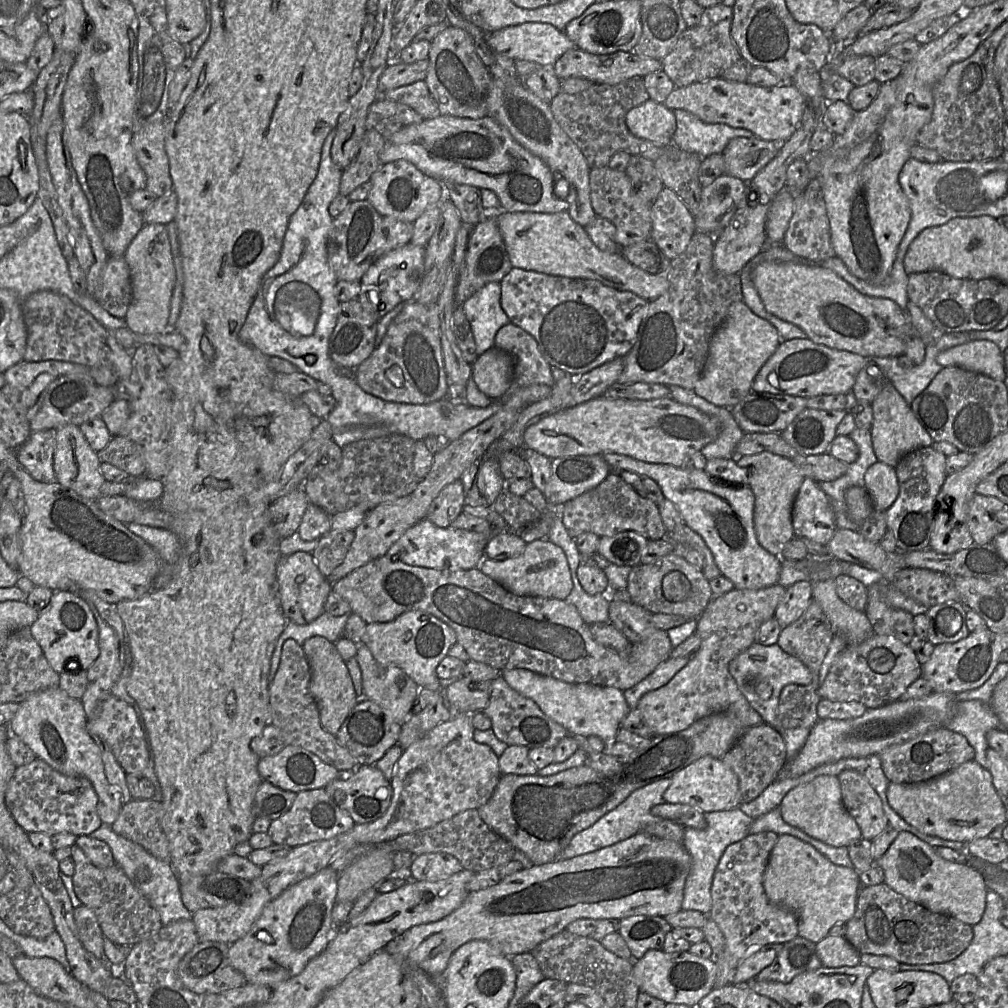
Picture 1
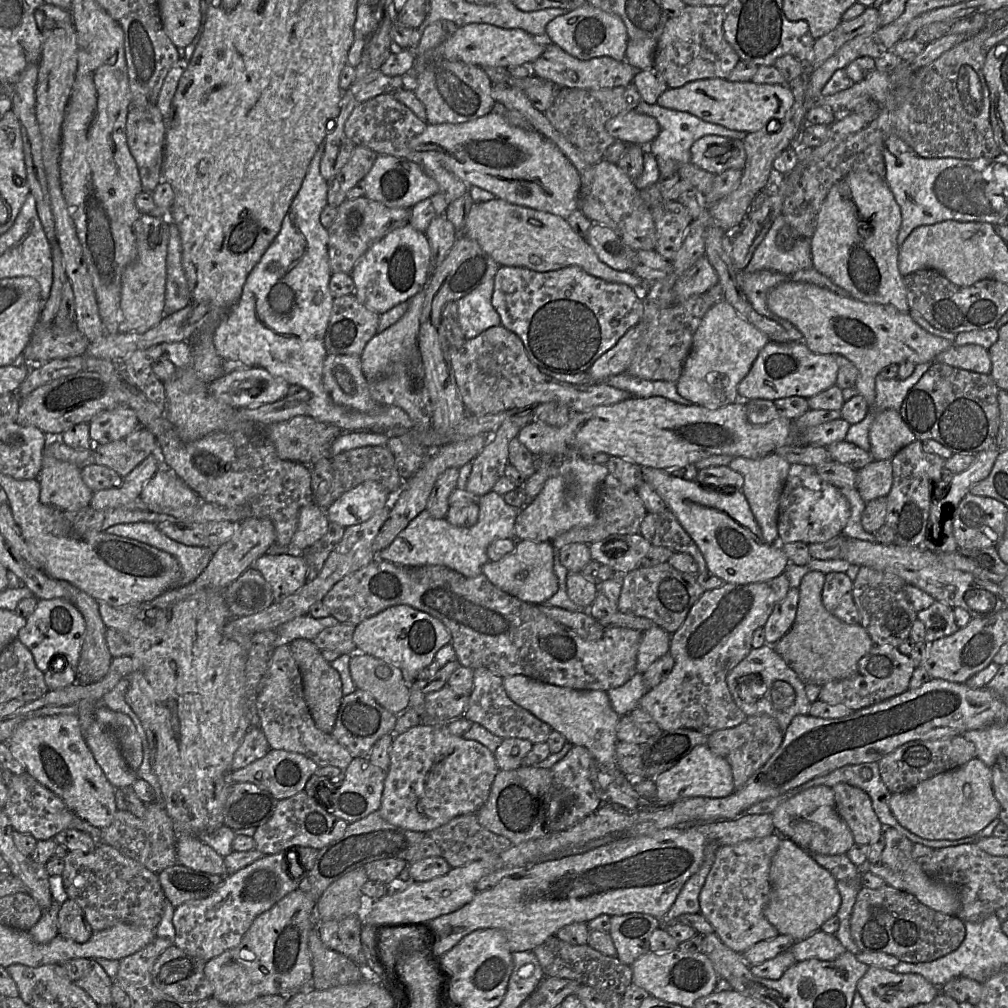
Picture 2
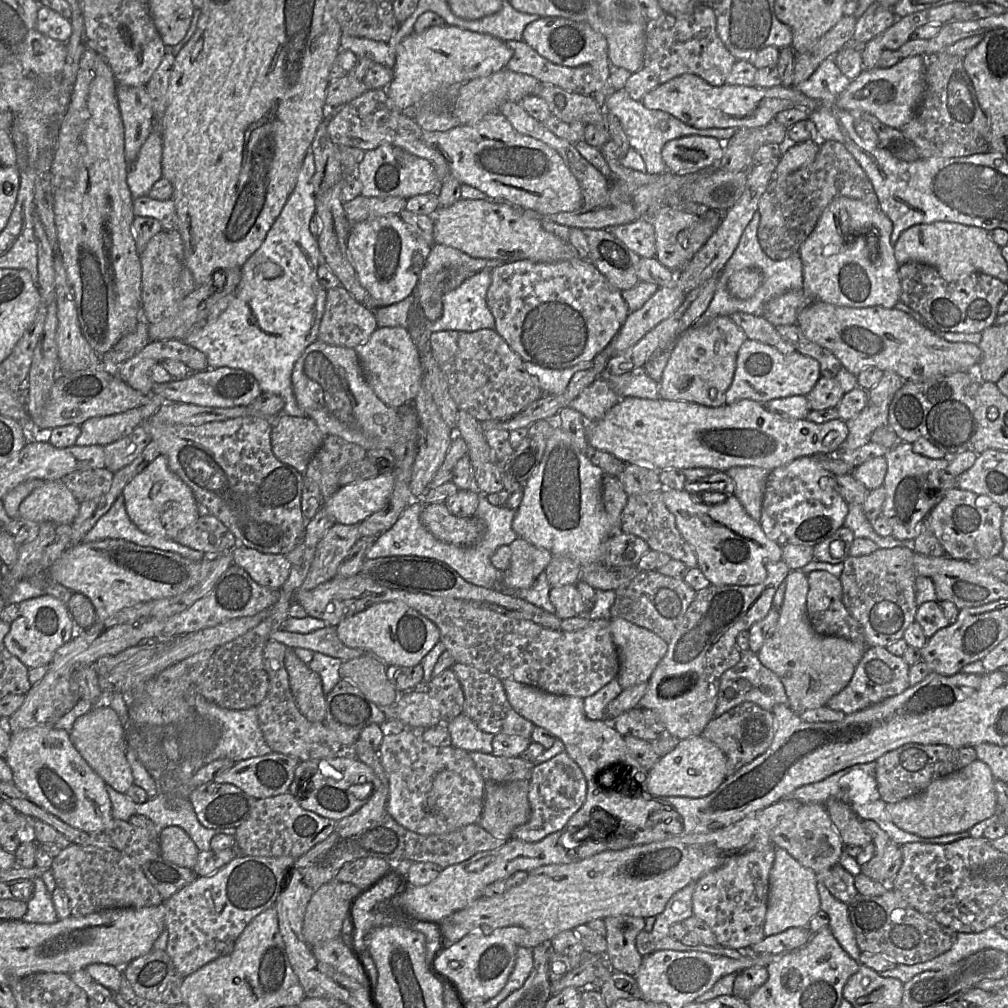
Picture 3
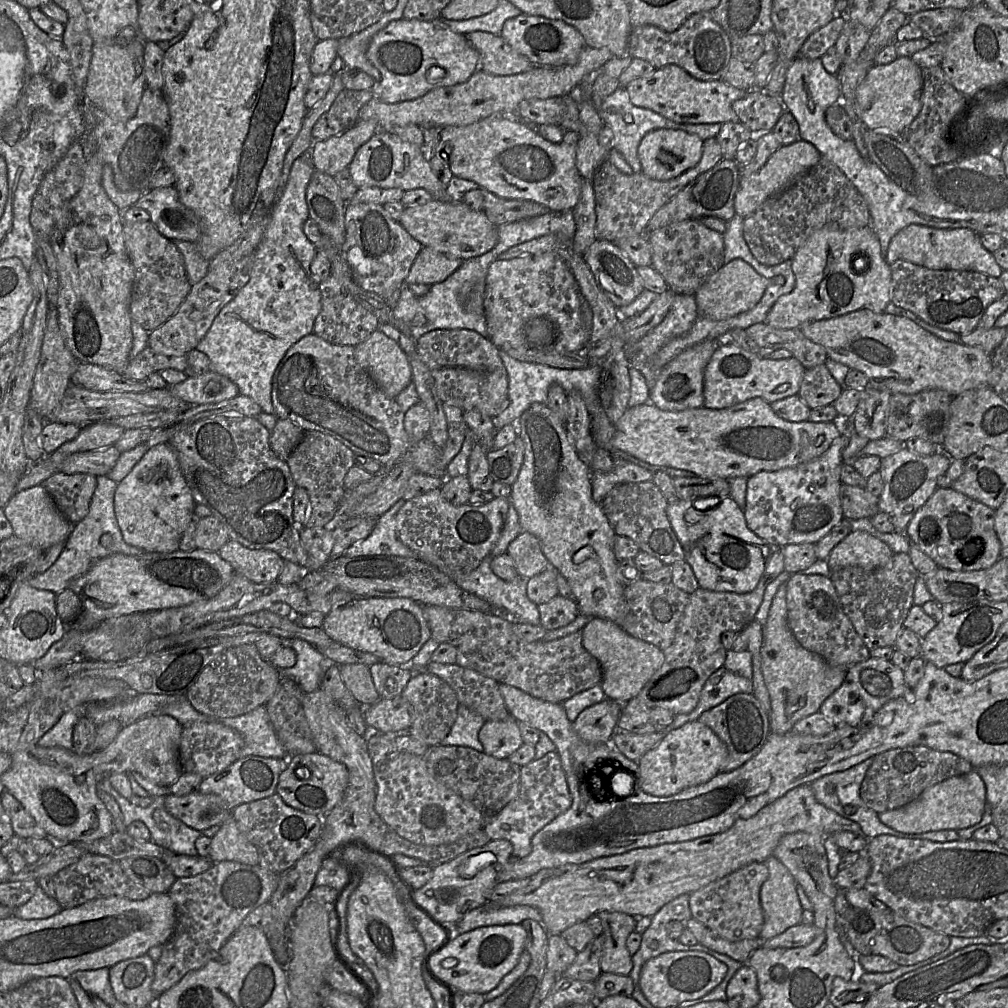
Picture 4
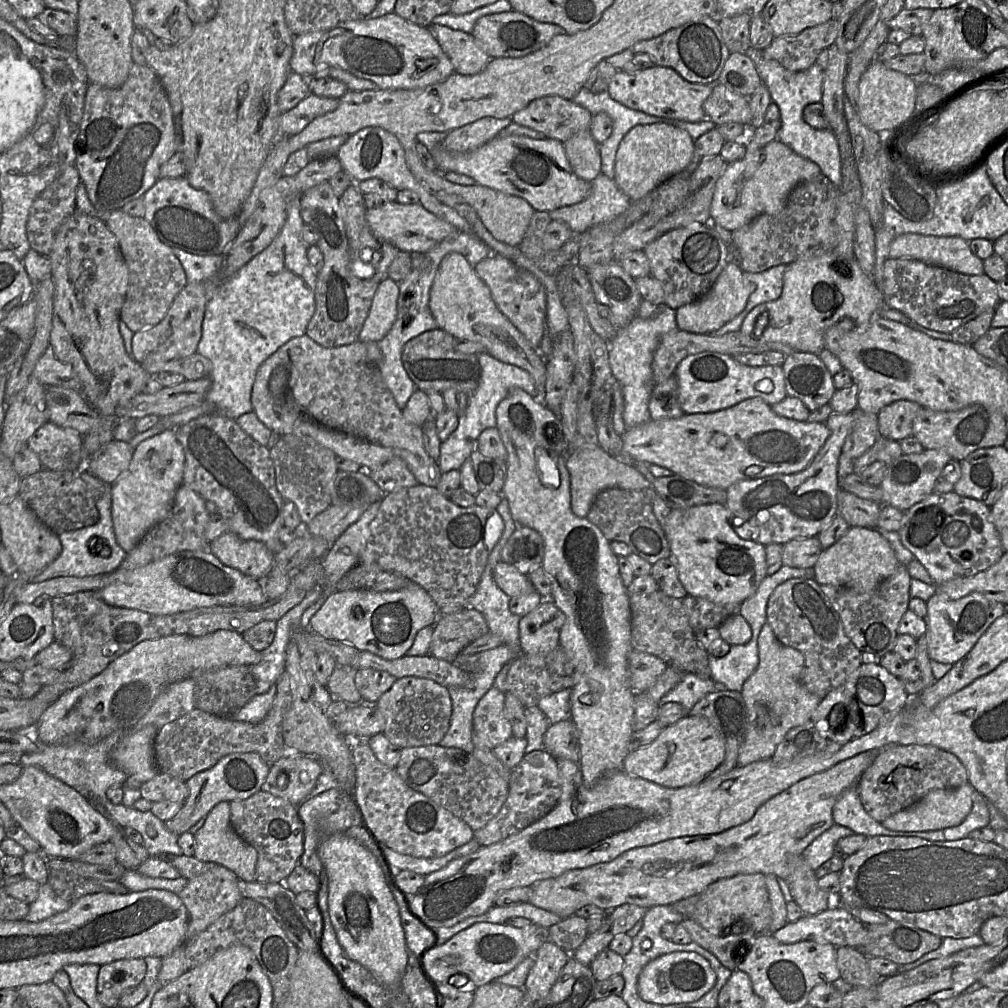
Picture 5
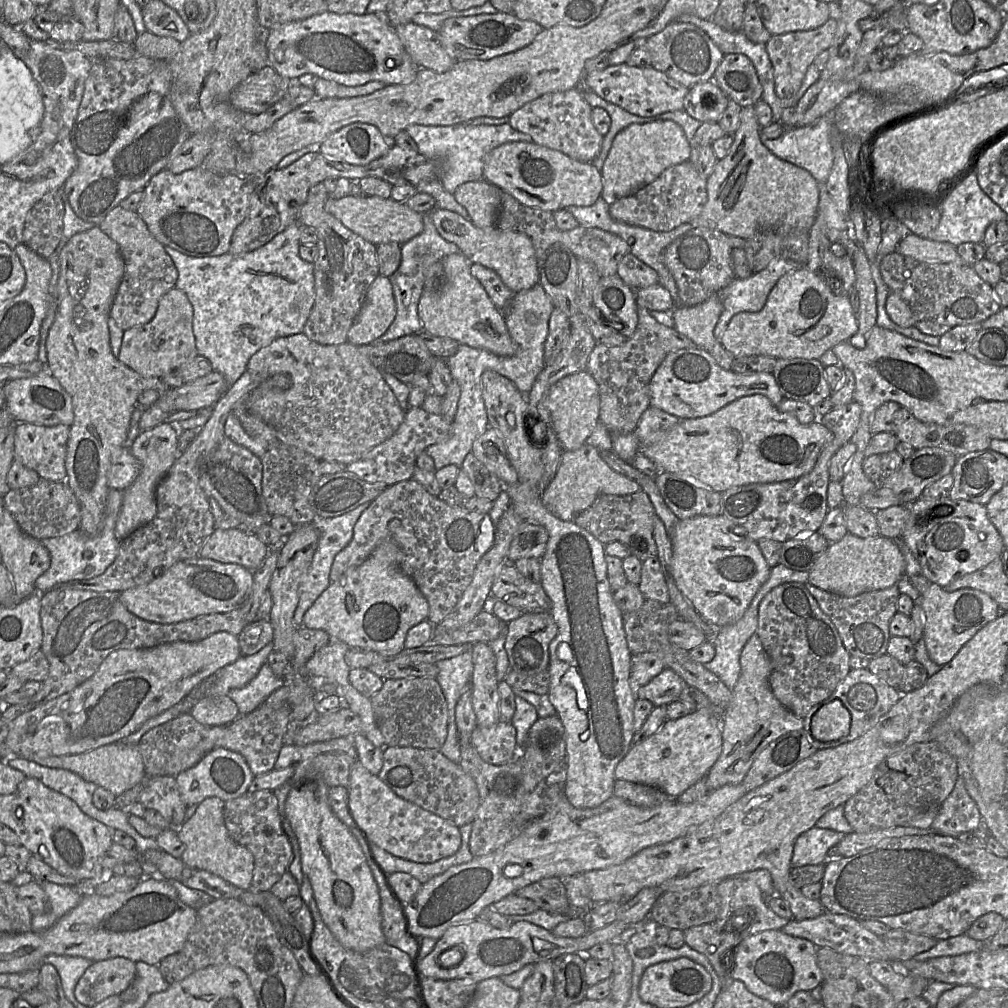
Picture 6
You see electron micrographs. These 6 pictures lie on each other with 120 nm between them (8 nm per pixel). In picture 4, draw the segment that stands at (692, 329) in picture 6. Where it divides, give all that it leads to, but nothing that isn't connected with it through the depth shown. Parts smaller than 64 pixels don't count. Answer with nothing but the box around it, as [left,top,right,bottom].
[694,259,768,320]

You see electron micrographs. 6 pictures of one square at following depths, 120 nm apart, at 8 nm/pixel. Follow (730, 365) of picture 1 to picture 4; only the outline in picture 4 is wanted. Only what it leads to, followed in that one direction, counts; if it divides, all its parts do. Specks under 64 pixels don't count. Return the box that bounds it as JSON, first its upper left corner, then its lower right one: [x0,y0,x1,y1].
[649,338,721,411]

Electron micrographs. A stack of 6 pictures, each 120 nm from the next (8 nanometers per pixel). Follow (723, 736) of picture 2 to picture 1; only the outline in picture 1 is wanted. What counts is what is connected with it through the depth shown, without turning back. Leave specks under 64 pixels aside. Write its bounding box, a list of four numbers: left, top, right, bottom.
[722,722,787,802]

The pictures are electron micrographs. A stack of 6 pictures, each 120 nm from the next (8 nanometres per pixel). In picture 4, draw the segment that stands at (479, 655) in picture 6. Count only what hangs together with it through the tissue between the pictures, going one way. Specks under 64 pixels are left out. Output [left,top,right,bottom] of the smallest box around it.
[478,717,524,759]

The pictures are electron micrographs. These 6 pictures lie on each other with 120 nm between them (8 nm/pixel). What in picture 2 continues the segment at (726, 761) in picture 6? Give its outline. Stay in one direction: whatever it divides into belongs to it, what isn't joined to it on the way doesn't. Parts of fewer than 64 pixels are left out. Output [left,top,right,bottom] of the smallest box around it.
[773,571,874,686]

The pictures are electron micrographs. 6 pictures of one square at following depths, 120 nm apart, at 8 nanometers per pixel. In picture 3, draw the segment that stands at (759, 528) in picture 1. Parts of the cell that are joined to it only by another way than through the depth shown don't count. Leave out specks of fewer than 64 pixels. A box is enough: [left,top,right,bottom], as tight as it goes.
[726,467,769,523]

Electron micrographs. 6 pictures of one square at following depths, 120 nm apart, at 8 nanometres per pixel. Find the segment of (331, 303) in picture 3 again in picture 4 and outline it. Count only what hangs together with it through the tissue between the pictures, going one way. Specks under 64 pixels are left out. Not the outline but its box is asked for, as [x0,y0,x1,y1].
[313,274,378,346]

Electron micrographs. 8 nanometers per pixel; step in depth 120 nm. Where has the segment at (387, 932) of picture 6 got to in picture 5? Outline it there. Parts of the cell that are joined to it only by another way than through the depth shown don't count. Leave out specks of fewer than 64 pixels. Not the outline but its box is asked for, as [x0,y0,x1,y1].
[387,879,436,956]

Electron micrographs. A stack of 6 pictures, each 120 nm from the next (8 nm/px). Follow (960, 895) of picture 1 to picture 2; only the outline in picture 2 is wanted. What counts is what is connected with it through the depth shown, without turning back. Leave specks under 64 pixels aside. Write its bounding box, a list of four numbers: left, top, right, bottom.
[869,826,960,916]

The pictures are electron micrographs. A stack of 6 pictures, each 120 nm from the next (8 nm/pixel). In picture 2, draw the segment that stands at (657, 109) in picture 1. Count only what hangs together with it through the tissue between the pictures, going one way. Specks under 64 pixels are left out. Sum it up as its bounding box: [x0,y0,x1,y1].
[606,110,659,146]

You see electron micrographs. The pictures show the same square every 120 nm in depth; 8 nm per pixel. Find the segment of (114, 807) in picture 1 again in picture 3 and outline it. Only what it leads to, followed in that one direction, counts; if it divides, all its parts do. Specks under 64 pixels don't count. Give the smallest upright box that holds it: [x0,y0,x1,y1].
[5,727,112,832]

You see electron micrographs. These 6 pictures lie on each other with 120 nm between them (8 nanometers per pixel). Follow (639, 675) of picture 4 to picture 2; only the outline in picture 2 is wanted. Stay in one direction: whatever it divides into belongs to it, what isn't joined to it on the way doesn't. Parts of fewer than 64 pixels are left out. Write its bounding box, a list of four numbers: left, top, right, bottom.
[636,625,670,674]

